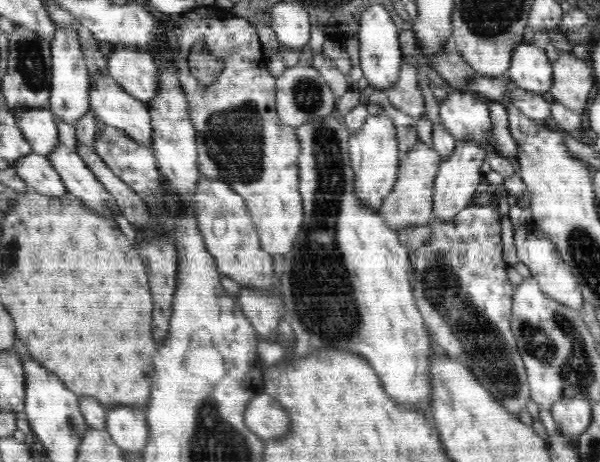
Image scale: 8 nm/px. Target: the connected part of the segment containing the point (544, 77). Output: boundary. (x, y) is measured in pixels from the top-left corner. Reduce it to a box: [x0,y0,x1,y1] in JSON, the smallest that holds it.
[506,40,554,96]

